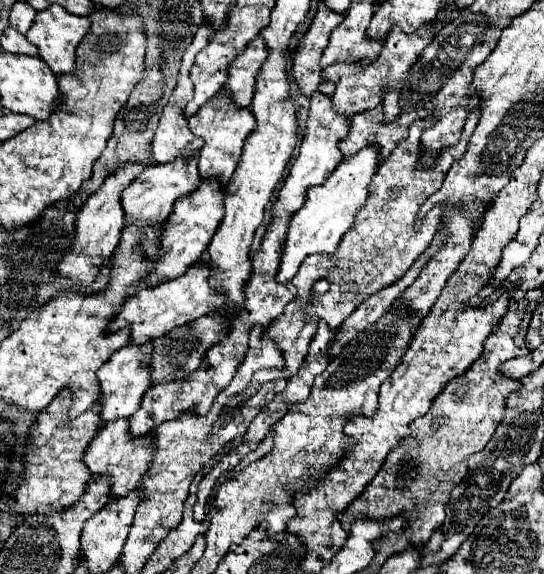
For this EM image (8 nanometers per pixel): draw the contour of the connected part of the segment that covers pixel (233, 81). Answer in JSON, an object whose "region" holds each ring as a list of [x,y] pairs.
{"region":[[[258,36],[246,46],[246,54],[234,60],[234,66],[230,68],[230,82],[226,82],[224,88],[232,92],[236,106],[246,108],[252,102],[256,76],[260,74],[266,58],[268,58],[268,46],[264,38]]]}

